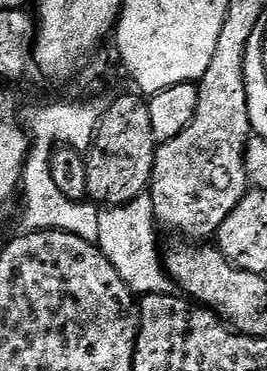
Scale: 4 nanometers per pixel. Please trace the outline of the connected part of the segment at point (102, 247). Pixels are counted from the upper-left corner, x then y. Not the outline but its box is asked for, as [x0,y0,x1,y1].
[98,191,178,297]

